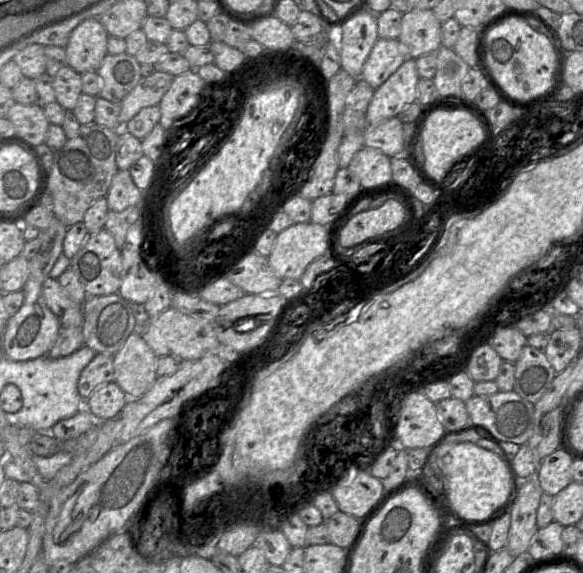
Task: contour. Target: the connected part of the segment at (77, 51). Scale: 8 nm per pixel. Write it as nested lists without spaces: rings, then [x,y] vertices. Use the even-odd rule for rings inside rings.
[[[99,18],[82,21],[65,47],[67,65],[79,74],[97,71],[108,55],[109,34]]]

